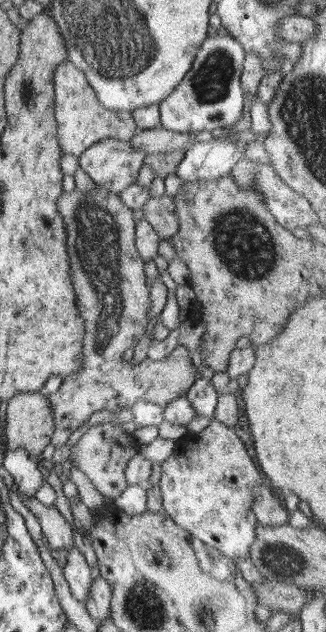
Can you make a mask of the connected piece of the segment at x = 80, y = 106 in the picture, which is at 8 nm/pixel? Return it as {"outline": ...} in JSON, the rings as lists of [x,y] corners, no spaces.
{"outline":[[[65,61],[57,65],[53,74],[53,87],[55,91],[55,116],[57,121],[58,142],[63,154],[75,155],[78,158],[96,141],[101,138],[119,138],[121,141],[131,141],[140,131],[134,123],[130,112],[111,111],[98,101],[96,93],[89,85],[85,74]]]}

